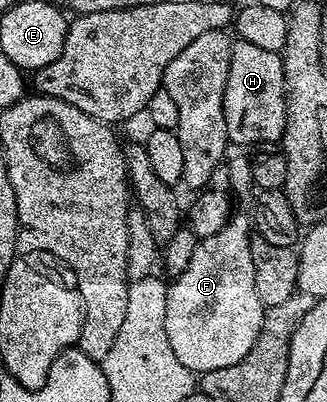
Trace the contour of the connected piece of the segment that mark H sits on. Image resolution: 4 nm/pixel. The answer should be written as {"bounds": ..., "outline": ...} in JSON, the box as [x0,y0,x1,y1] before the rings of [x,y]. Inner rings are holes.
{"bounds":[223,39,287,146],"outline":[[[236,39],[229,54],[223,109],[227,139],[232,145],[258,146],[282,141],[287,117],[282,55],[273,50],[261,50],[261,46],[253,46],[248,40]]]}

